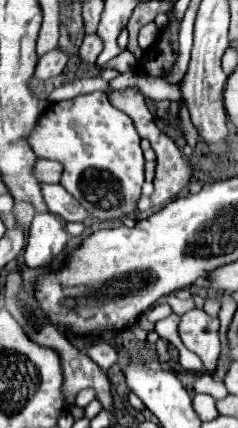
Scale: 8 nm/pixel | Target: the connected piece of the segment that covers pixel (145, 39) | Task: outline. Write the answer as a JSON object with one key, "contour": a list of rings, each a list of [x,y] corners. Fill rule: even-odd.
{"contour":[[[150,22],[150,24],[146,24],[144,28],[142,28],[142,32],[140,32],[140,48],[142,50],[148,50],[148,46],[156,40],[156,36],[158,36],[158,26],[154,24],[154,22]]]}

